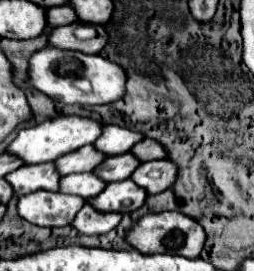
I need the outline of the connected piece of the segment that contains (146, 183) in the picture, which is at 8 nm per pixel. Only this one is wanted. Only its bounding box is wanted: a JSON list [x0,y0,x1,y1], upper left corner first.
[133,159,177,195]

